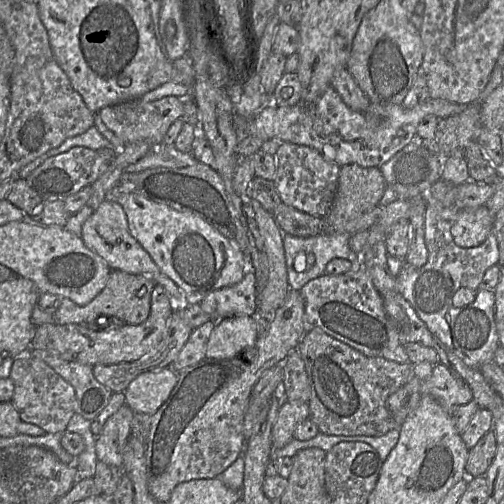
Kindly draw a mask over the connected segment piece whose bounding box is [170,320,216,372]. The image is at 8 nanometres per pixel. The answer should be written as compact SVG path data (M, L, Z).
M209 320L191 332L187 342L170 366L175 372L179 372L206 358L207 341L215 324L216 322L213 320Z

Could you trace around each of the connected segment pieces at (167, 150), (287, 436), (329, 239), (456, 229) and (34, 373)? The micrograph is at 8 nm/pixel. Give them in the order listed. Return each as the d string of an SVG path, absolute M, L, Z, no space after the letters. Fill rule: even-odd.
M172 145L152 146L144 157L136 163L127 166L124 172L136 173L155 167L181 168L195 165L198 160L192 153L181 152Z
M283 400L271 431L272 450L284 447L294 437L296 426L309 419L307 402Z
M347 232L321 233L309 237L297 237L283 233L283 247L287 270L287 281L290 290L300 290L307 282L325 274L329 261L343 258L354 265L361 264L361 257L349 246L351 235ZM300 253L313 254L315 262L307 269L297 272L294 259Z
M486 206L460 210L451 227L454 242L464 248L482 244L493 232L494 215Z
M30 355L14 358L10 378L14 384L12 404L23 422L41 427L46 433L63 433L75 413L74 388L44 361Z

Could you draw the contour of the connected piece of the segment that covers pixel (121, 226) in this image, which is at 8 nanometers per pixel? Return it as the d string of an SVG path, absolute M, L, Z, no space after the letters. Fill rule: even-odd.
M104 200L84 222L80 238L86 247L103 258L112 270L147 276L165 288L177 307L187 306L181 289L173 280L161 273L147 251L129 232L127 216L119 203L113 200Z

